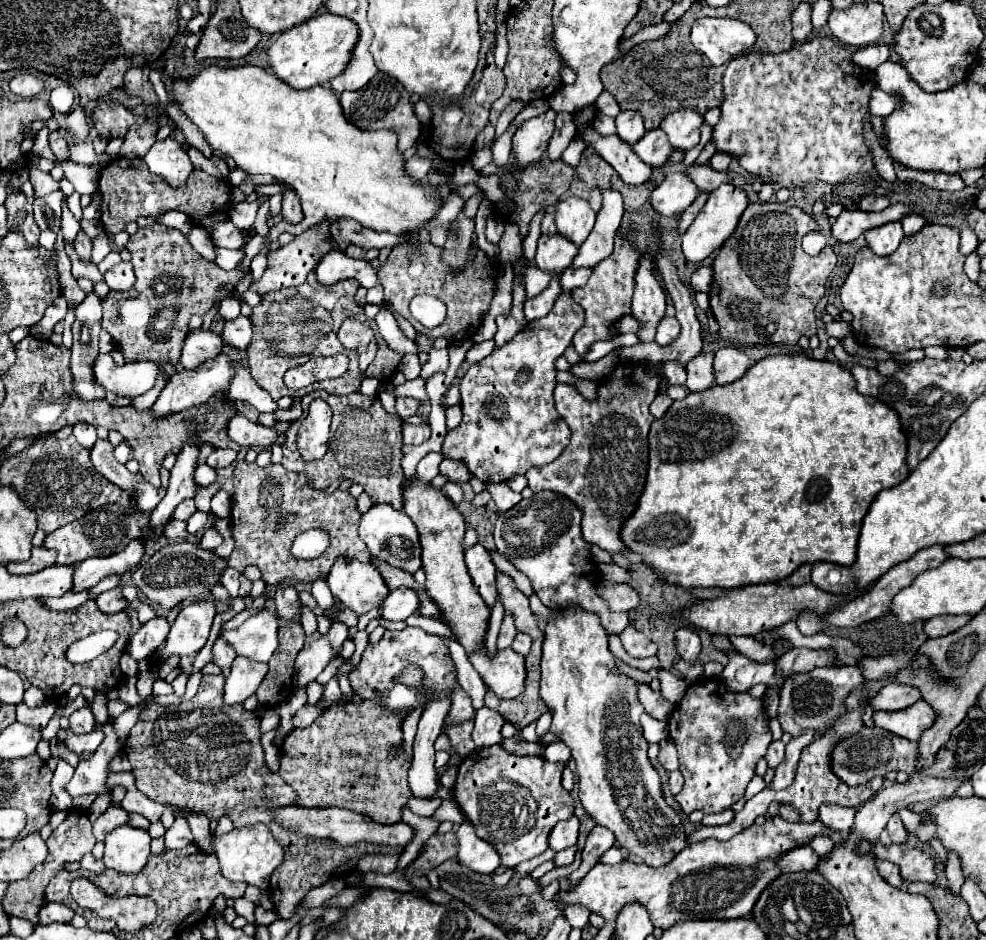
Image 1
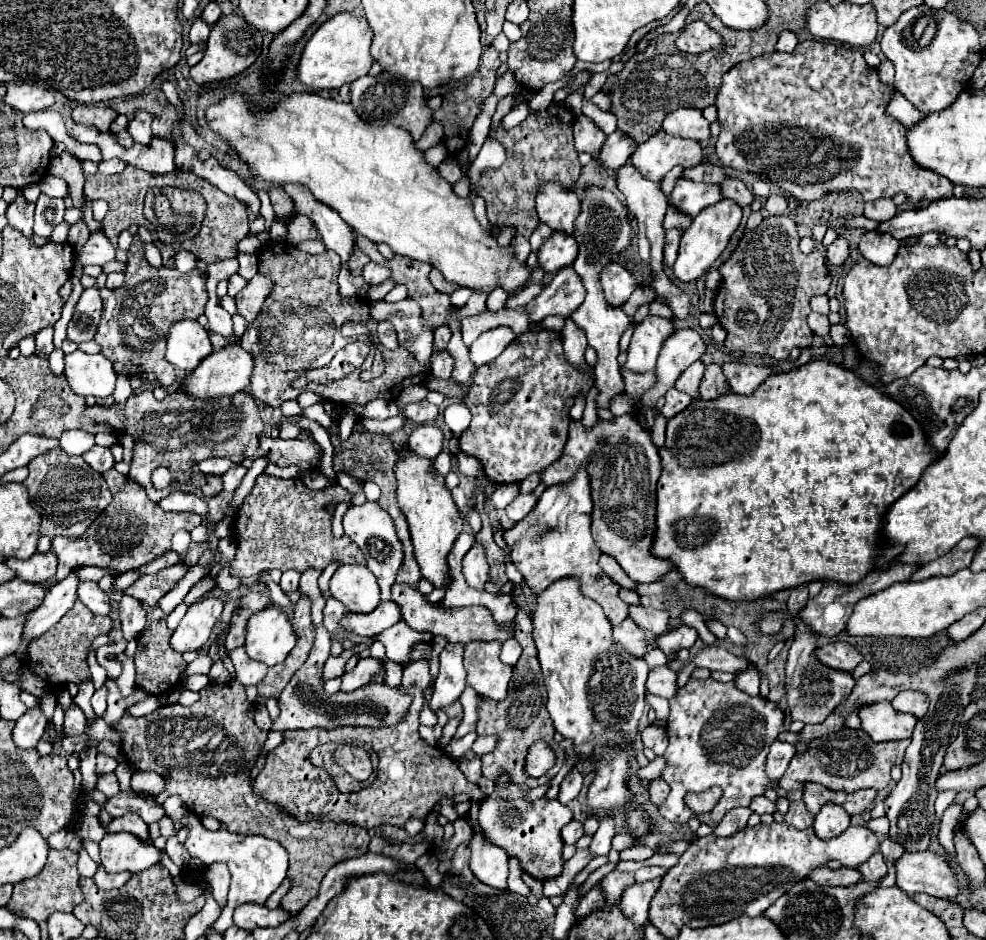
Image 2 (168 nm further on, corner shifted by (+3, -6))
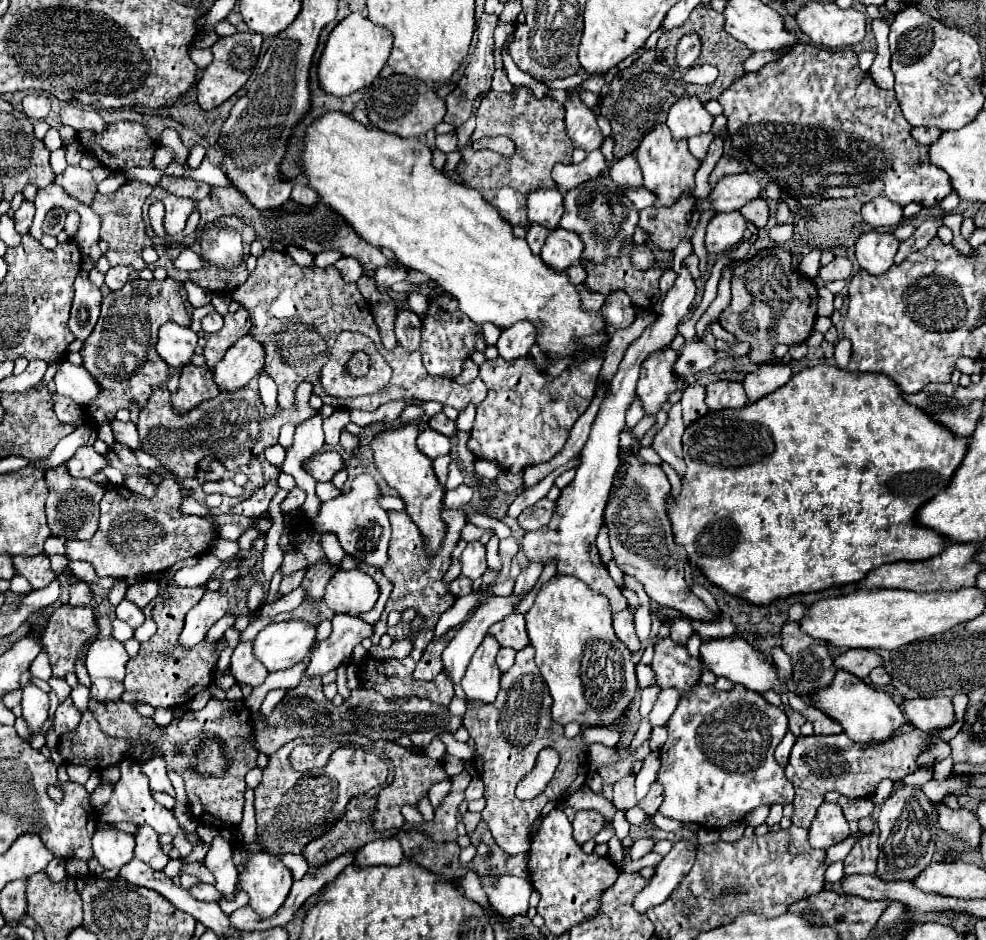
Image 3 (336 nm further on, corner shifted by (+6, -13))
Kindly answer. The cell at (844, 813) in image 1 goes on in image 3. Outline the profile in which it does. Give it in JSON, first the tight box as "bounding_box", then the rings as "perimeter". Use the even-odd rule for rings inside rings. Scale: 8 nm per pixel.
{"bounding_box":[809,802,849,848],"perimeter":[[[823,802],[817,808],[817,814],[809,828],[809,844],[813,848],[829,848],[843,842],[849,836],[849,824],[843,816],[843,810],[835,802]]]}

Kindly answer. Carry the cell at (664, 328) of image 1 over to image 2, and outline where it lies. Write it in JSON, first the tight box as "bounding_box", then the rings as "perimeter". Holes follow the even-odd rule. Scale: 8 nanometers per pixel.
{"bounding_box":[642,329,706,409],"perimeter":[[[674,329],[674,333],[666,339],[666,345],[662,345],[662,353],[658,355],[658,383],[642,395],[642,405],[646,409],[654,409],[656,399],[674,387],[674,381],[680,377],[680,373],[690,363],[700,359],[704,351],[706,345],[694,329]]]}

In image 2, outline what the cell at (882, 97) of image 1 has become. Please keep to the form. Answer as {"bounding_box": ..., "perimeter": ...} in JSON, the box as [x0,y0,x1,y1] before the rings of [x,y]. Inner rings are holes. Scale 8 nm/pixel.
{"bounding_box":[886,91,922,127],"perimeter":[[[894,91],[892,99],[890,99],[888,107],[886,107],[886,113],[888,113],[890,117],[894,117],[896,121],[900,121],[902,125],[906,125],[906,127],[918,123],[920,117],[922,117],[922,113],[918,113],[918,109],[914,109],[914,105],[910,105],[910,103],[902,97],[902,93],[898,93],[898,91]]]}

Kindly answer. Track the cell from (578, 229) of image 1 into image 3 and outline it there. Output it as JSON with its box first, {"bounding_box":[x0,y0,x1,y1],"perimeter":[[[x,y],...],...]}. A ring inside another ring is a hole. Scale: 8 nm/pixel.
{"bounding_box":[527,188,563,230],"perimeter":[[[539,188],[527,196],[527,218],[529,222],[541,224],[549,230],[559,226],[563,216],[563,196],[555,188]]]}

